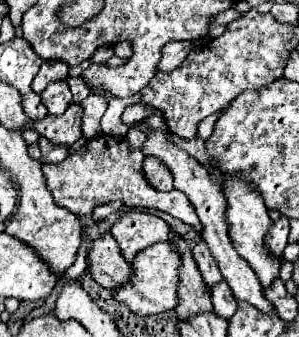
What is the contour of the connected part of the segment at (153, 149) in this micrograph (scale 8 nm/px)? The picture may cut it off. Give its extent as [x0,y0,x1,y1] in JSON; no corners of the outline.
[142,130,276,312]

